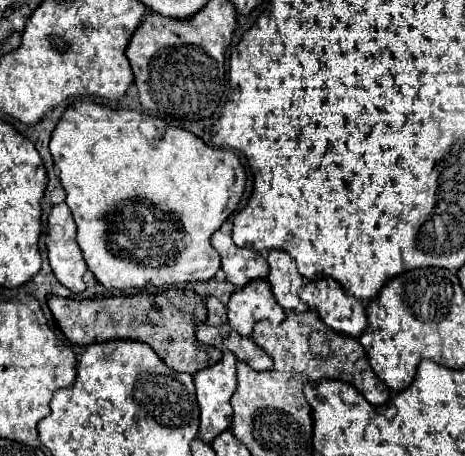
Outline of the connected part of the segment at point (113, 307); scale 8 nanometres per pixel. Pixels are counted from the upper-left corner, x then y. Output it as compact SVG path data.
M170 287L154 295L136 293L136 295L82 299L82 301L66 297L48 297L48 307L72 345L92 345L110 339L142 341L148 343L168 367L190 375L222 359L220 349L198 343L194 335L196 325L206 321L206 305L192 289Z

